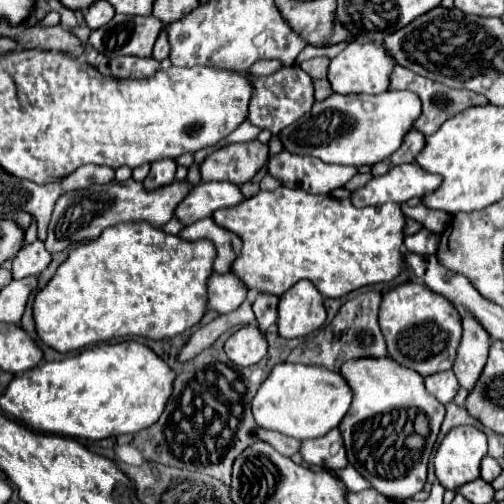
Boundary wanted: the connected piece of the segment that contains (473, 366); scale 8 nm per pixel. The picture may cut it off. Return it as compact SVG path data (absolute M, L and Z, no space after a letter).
M468 310L462 312L462 328L464 328L462 342L456 350L456 360L452 370L460 386L466 390L472 390L488 358L490 334L484 330L480 322L476 322L476 318Z

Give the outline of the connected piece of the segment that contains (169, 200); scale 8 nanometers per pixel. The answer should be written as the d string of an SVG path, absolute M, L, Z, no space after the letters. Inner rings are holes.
M134 178L126 182L112 180L106 186L90 186L86 190L72 190L64 192L52 212L52 220L48 226L48 238L46 238L46 250L48 252L60 252L68 248L72 242L82 240L94 240L102 234L102 230L116 226L120 222L136 222L136 220L148 220L152 226L162 228L176 212L178 204L190 194L194 184L186 180L174 180L168 186L160 186L154 190L146 190L142 182L136 182Z

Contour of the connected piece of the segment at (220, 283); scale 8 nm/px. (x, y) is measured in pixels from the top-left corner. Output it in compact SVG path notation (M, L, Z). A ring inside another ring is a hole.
M212 274L208 280L208 308L218 314L228 314L236 310L246 300L248 288L236 278L236 274Z

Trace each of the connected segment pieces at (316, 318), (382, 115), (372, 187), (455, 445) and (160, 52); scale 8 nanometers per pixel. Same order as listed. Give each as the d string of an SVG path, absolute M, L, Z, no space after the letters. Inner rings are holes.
M300 280L296 282L296 286L292 286L292 290L286 290L284 296L280 296L278 302L278 332L284 338L298 338L298 336L306 336L314 330L318 330L326 320L326 310L324 310L324 298L322 294L316 290L316 286L312 286L312 282Z
M388 90L384 94L332 94L330 98L316 102L312 110L280 132L284 150L292 154L316 156L330 164L364 166L390 158L404 142L406 134L414 128L414 122L422 114L422 102L418 94L408 90Z
M418 164L394 166L388 174L372 178L364 188L352 192L352 204L356 208L382 206L386 202L408 202L410 198L420 198L440 188L442 176L430 174Z
M458 426L456 430L450 430L442 444L438 446L438 452L434 456L434 468L436 478L446 490L458 490L458 486L464 486L466 482L472 482L480 478L480 462L486 456L486 436L478 428L472 426Z
M162 32L160 36L158 36L158 40L156 40L156 46L154 46L154 58L160 62L160 60L164 60L164 58L168 58L168 54L170 54L170 46L168 46L168 38L166 38L166 34Z

